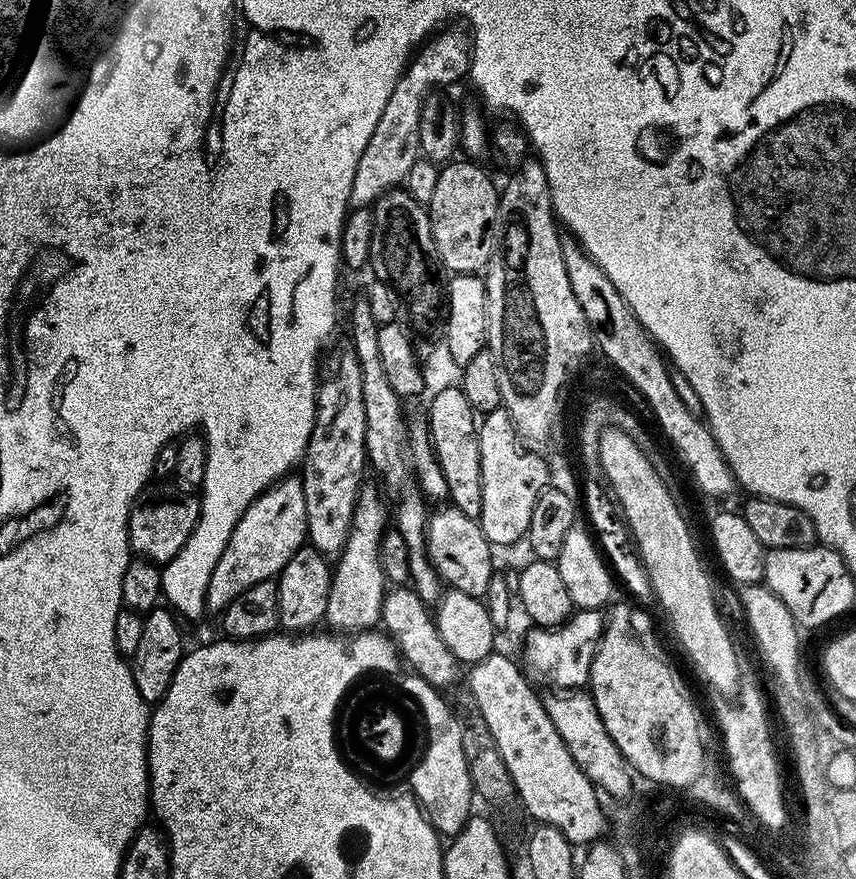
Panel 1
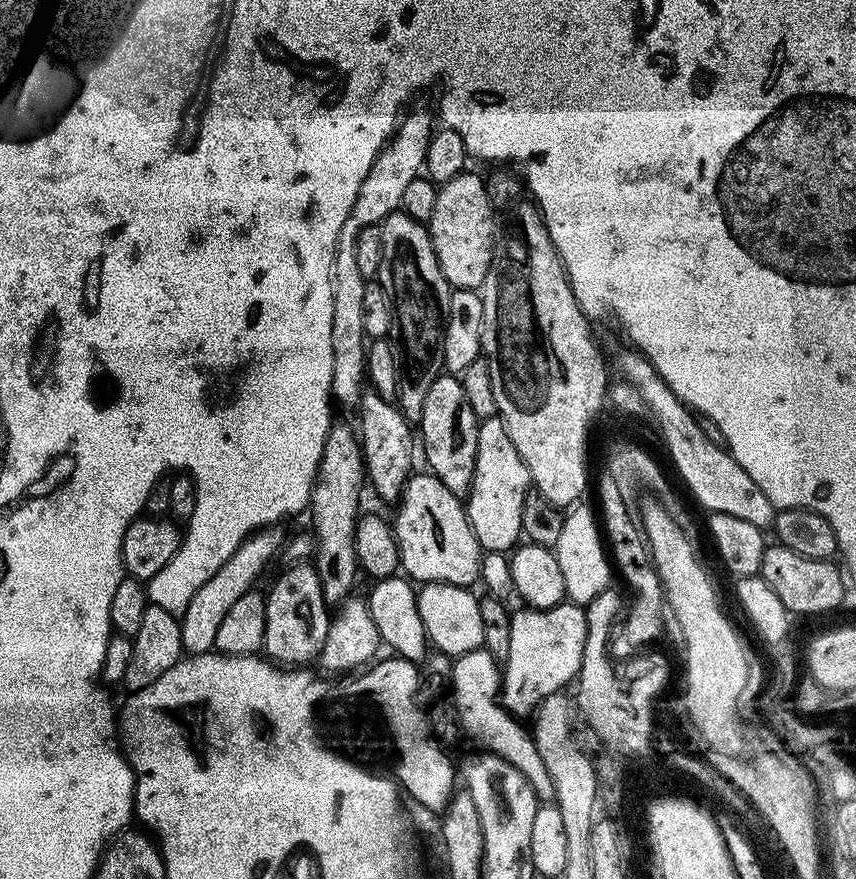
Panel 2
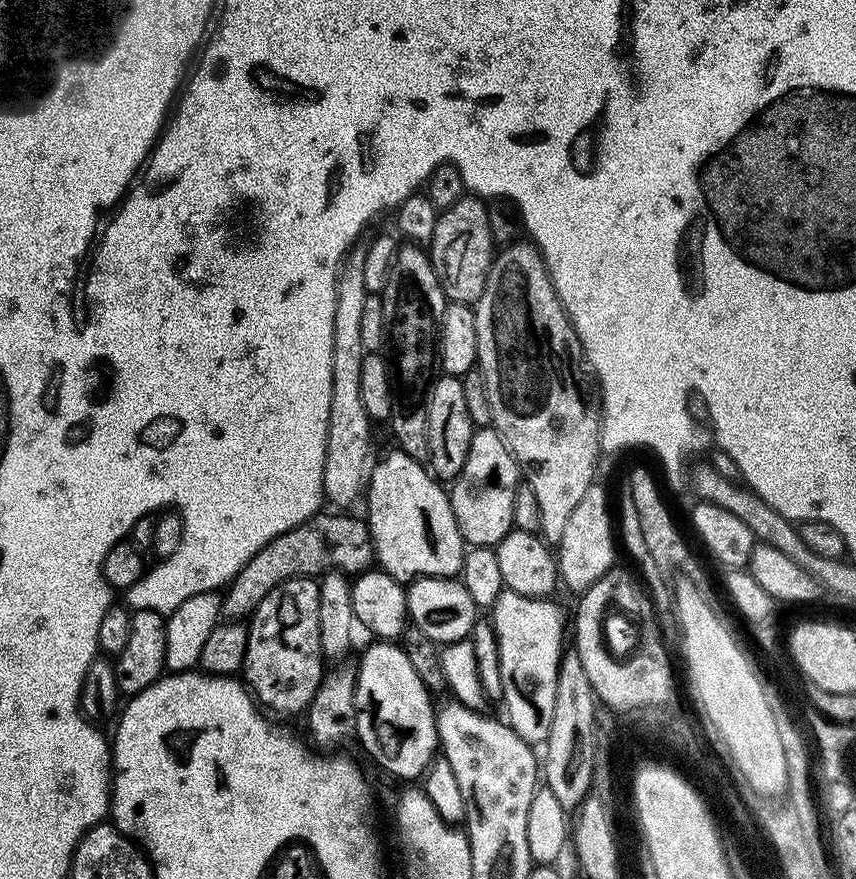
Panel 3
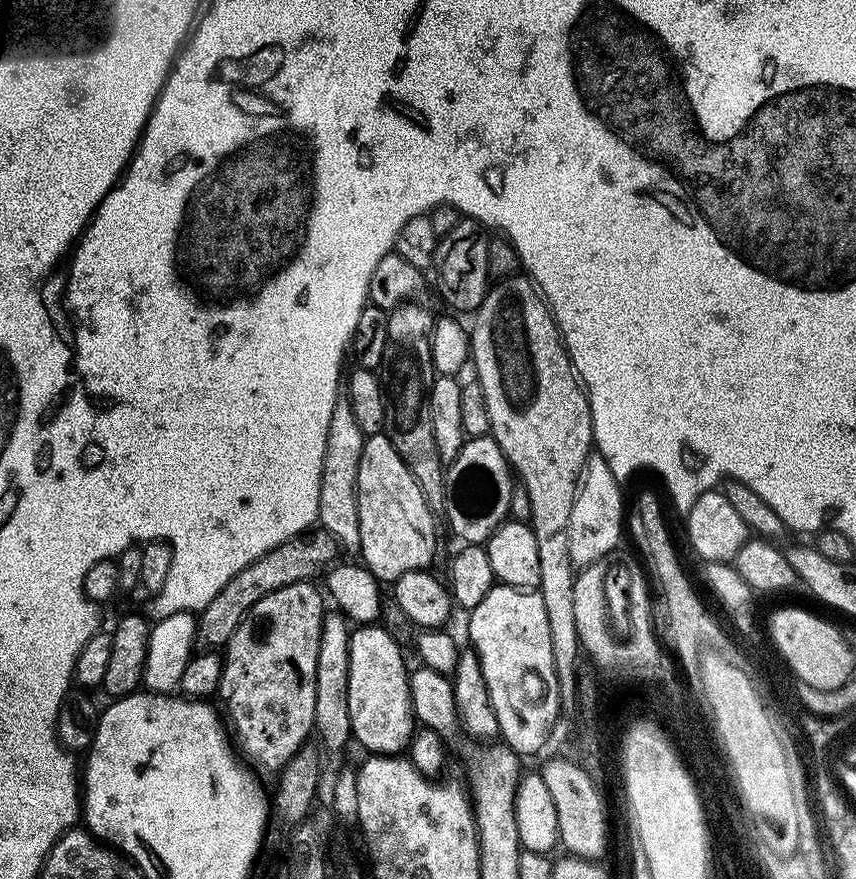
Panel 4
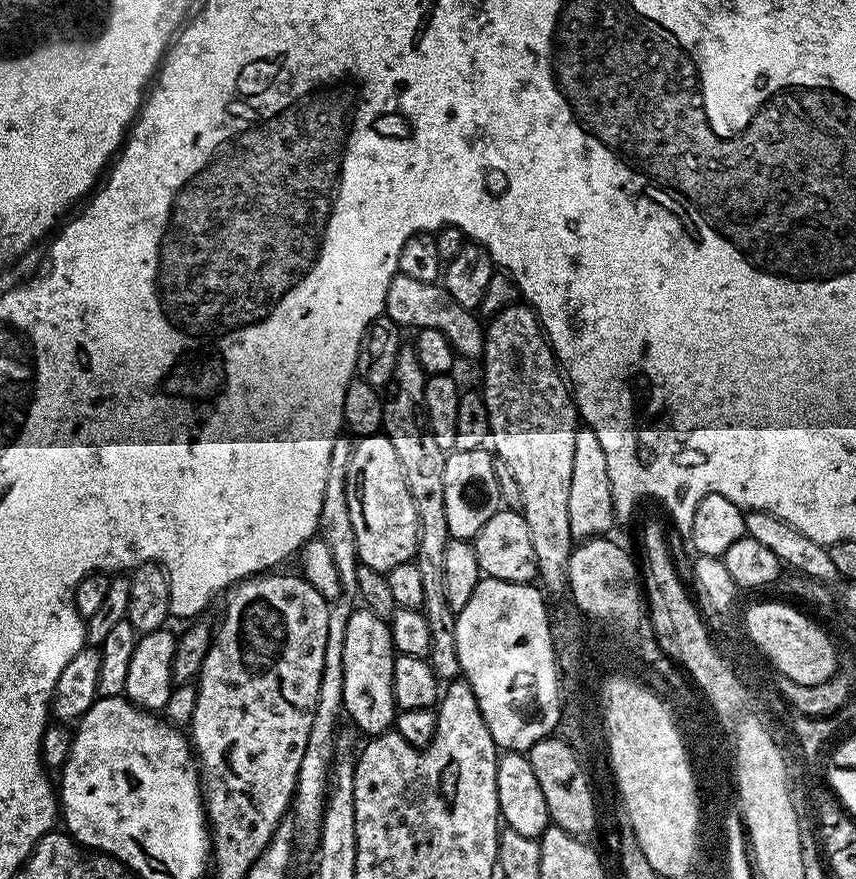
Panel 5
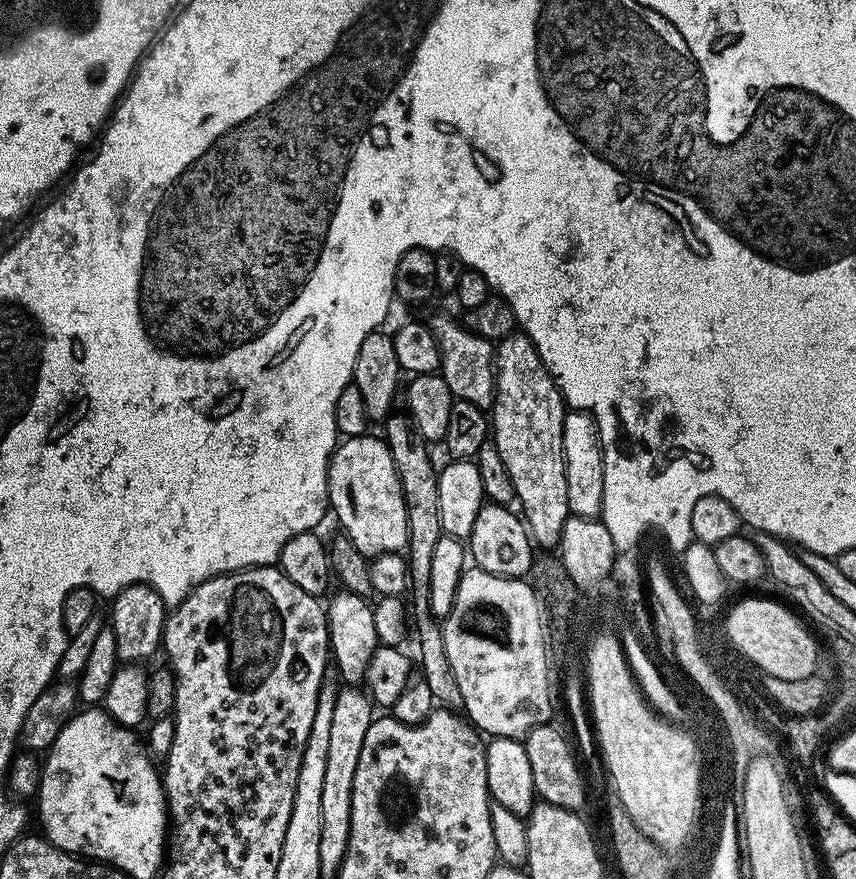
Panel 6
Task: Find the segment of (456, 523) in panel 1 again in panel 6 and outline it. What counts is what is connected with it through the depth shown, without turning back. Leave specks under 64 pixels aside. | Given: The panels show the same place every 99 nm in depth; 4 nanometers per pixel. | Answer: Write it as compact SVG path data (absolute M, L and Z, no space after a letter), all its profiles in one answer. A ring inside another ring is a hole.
M365 434L349 436L337 443L332 458L328 462L328 502L331 511L336 511L343 531L358 546L363 556L381 556L387 552L400 552L408 546L408 507L404 501L404 491L394 466L387 443L379 435Z

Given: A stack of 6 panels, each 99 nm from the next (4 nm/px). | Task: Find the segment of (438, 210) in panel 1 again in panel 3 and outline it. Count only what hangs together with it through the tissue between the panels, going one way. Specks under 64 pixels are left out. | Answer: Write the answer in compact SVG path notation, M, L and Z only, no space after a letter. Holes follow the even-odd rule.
M465 194L454 206L440 213L430 245L432 267L436 269L445 297L453 304L475 305L492 269L494 243L487 222L488 205L475 194Z

